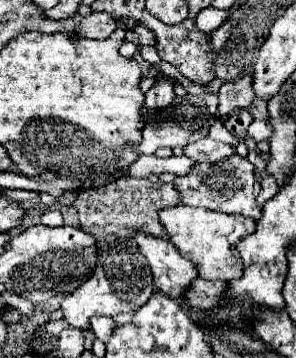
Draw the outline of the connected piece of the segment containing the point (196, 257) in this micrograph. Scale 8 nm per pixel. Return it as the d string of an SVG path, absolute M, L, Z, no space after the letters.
M175 206L165 208L161 214L161 224L169 232L169 240L175 244L175 248L189 258L197 270L199 276L205 280L233 280L243 274L243 262L239 262L237 244L255 232L257 224L251 218L245 216L231 216L231 214L219 214L205 208L191 208L191 206Z

